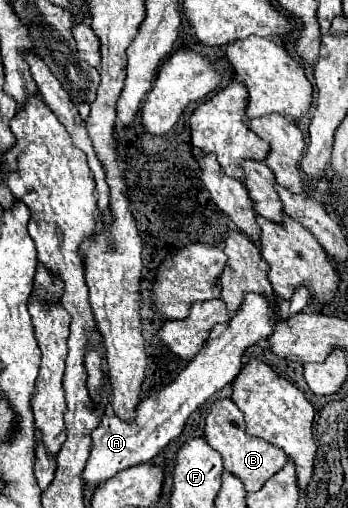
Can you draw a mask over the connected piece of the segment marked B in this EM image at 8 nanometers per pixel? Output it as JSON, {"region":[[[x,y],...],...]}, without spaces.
{"region":[[[222,399],[222,401],[216,401],[212,405],[212,409],[210,409],[208,417],[206,417],[204,433],[206,433],[208,445],[222,455],[224,471],[238,477],[244,483],[246,491],[258,491],[288,461],[288,455],[282,449],[270,445],[268,441],[264,441],[260,437],[252,437],[252,435],[246,433],[244,415],[236,407],[236,403],[230,401],[230,399]]]}

